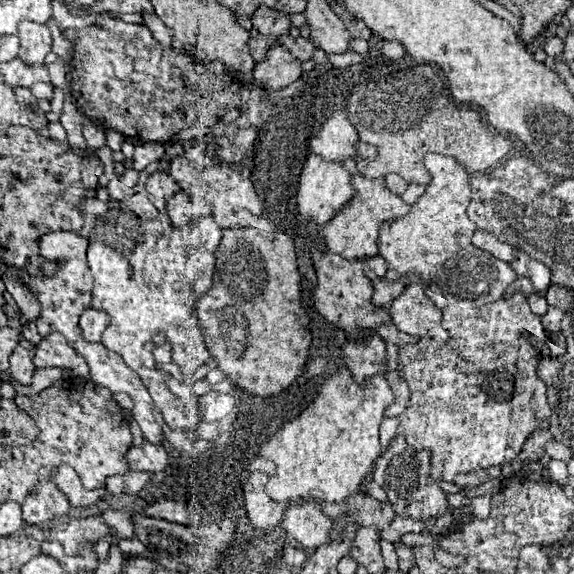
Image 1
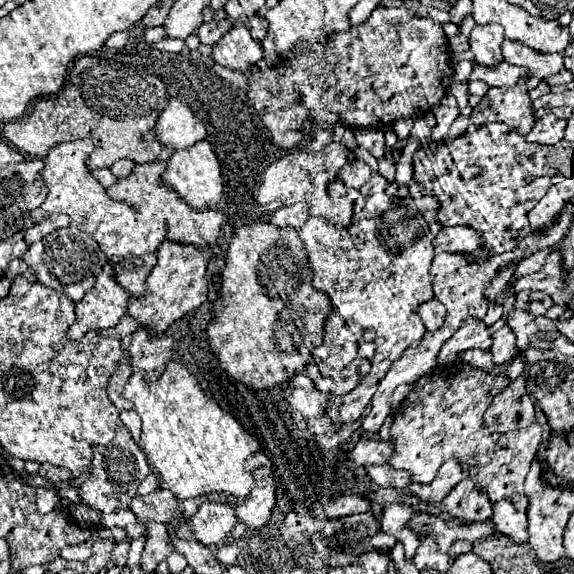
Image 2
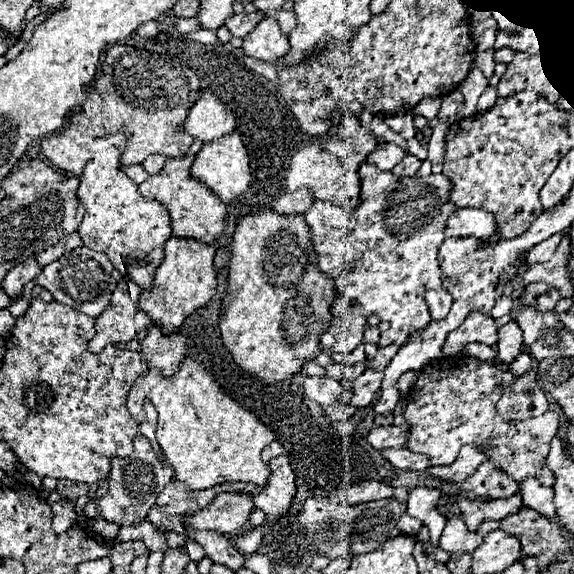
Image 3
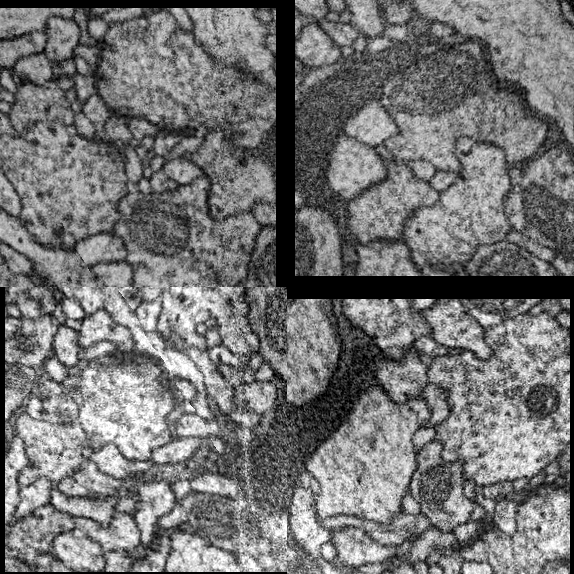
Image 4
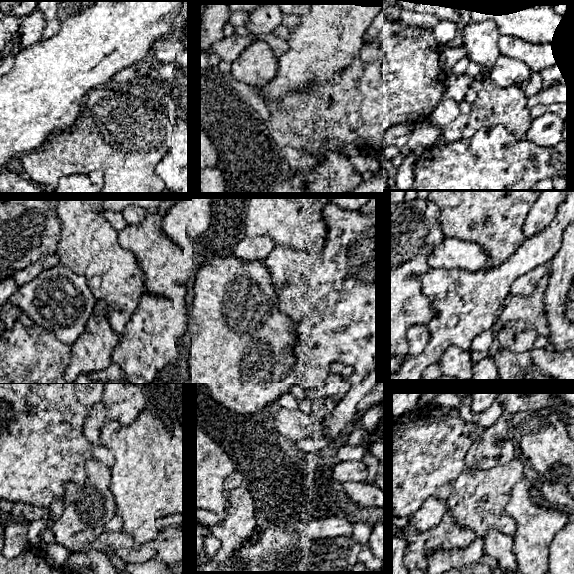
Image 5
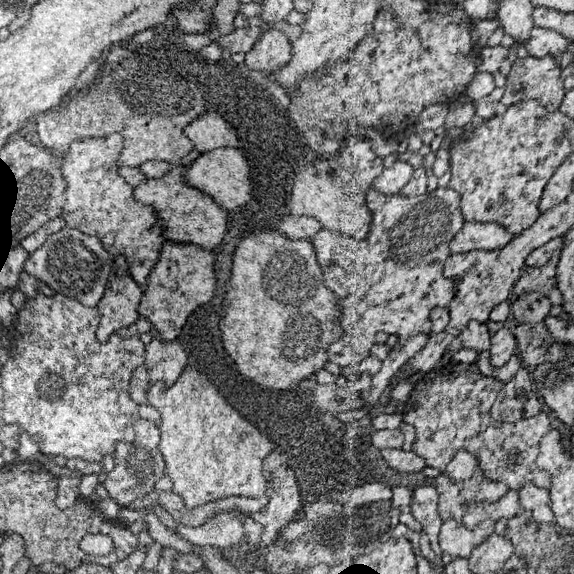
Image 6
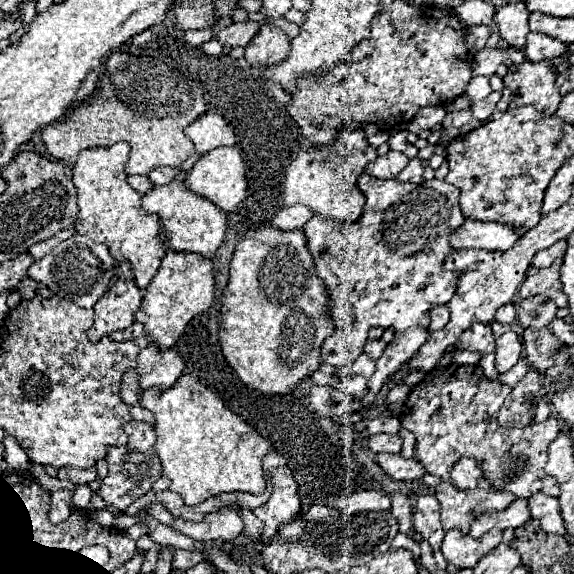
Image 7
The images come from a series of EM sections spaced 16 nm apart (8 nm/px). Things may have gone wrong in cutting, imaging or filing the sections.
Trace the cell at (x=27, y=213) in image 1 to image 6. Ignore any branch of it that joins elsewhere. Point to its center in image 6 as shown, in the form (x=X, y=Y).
(x=503, y=166)

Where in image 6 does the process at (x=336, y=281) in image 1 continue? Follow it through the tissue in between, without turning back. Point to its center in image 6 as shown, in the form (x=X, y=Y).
(x=183, y=279)

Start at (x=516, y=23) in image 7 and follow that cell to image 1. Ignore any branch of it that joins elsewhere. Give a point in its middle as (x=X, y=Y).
(x=34, y=38)

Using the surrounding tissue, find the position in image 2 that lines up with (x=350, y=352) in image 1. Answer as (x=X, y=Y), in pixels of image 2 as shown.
(x=167, y=344)

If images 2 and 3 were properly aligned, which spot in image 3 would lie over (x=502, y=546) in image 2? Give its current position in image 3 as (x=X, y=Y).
(x=530, y=520)

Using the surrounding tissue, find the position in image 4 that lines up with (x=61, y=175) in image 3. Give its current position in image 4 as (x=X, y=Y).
(x=526, y=165)

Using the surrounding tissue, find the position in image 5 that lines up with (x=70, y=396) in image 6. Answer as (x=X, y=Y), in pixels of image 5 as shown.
(x=18, y=429)

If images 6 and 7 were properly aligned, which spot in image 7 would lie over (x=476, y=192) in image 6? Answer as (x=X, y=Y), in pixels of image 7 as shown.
(x=475, y=190)

